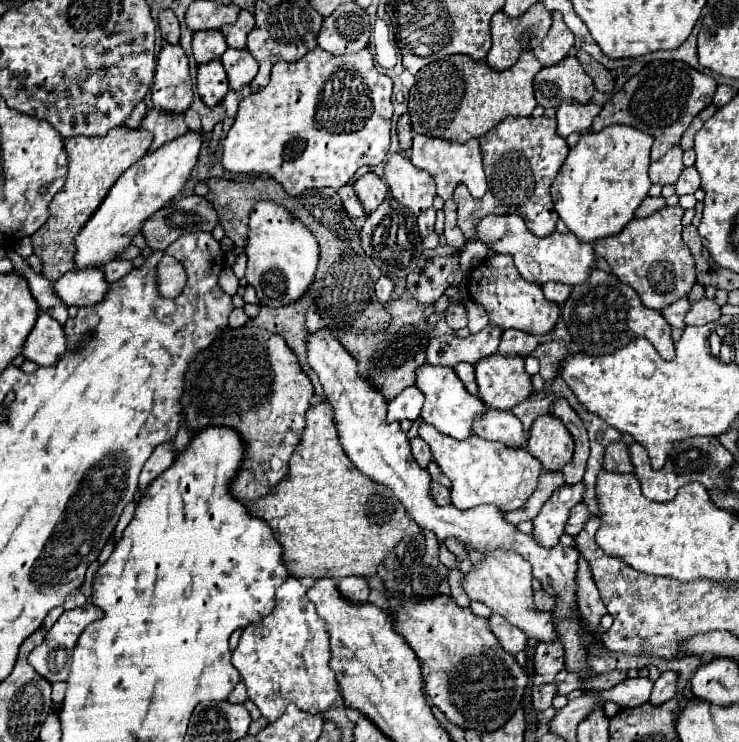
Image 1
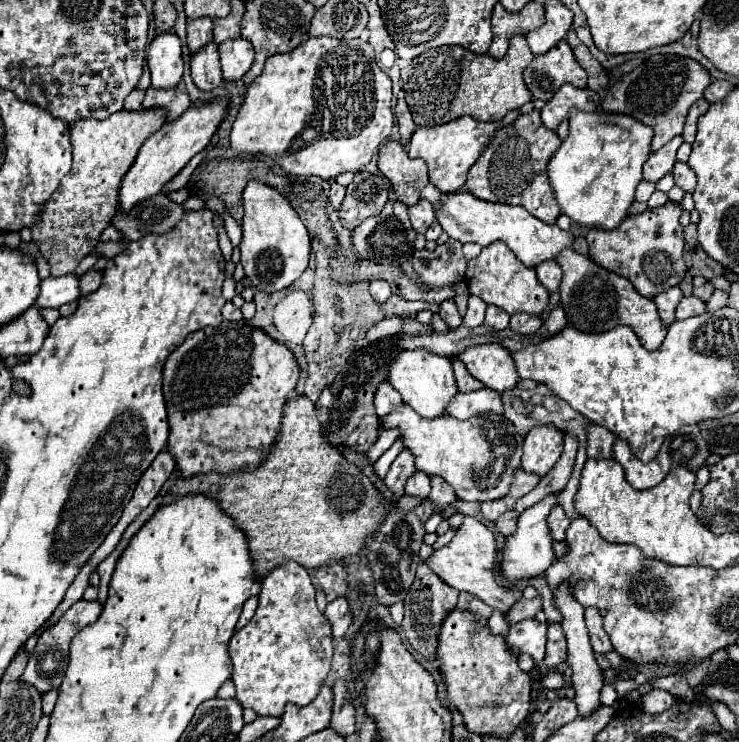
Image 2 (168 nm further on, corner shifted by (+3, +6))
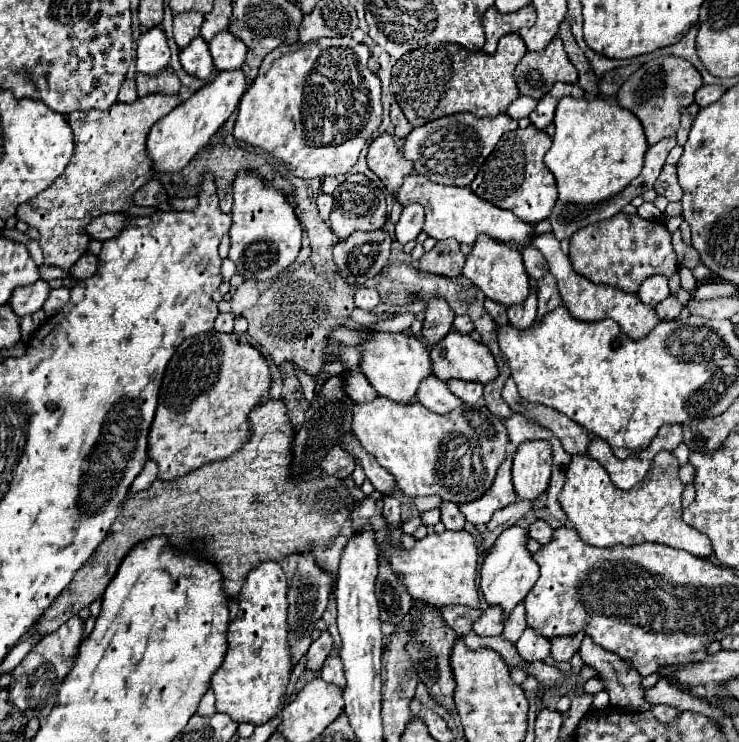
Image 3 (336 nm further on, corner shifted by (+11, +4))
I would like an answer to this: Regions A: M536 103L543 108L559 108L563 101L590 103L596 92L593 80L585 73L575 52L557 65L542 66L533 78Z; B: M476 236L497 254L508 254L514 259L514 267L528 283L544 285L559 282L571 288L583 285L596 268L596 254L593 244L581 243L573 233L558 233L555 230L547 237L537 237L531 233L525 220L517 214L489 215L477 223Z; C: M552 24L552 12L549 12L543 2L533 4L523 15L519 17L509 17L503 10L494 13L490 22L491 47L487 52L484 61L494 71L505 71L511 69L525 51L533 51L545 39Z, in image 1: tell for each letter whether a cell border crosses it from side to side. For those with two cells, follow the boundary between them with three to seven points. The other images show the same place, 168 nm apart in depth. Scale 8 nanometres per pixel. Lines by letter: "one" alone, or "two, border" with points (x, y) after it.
A: one
B: one
C: one

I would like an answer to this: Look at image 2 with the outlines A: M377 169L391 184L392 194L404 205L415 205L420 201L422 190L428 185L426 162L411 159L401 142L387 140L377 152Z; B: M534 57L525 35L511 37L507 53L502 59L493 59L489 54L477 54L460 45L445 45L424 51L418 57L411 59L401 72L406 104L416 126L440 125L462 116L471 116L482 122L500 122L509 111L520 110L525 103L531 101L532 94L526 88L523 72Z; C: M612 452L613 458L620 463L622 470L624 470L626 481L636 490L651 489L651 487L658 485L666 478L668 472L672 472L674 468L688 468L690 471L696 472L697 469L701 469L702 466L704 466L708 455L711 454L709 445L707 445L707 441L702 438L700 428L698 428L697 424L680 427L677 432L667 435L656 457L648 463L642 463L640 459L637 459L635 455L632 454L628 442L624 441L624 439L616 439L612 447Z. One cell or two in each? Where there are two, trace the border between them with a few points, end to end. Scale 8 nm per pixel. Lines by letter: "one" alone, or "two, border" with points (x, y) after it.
A: one
B: one
C: one

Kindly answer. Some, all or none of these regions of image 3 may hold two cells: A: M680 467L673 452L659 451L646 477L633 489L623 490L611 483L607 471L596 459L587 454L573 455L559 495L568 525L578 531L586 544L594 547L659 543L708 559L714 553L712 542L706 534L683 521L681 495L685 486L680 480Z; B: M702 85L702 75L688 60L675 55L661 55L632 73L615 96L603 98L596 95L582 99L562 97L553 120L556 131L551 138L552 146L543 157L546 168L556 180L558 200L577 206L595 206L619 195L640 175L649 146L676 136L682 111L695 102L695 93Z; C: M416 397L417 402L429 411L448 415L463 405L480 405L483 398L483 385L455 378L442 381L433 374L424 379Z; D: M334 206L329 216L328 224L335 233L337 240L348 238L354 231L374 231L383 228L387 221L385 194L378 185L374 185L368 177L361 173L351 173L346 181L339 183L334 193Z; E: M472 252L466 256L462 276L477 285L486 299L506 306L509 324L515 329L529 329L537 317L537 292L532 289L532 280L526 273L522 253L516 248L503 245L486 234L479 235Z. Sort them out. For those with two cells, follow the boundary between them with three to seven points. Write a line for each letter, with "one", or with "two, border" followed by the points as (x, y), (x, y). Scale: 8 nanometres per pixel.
A: one
B: two, border (615, 96), (615, 100), (630, 111), (639, 121), (649, 145)
C: two, border (445, 381), (445, 385), (464, 404)
D: one
E: two, border (532, 289), (523, 302), (512, 304), (507, 308)

